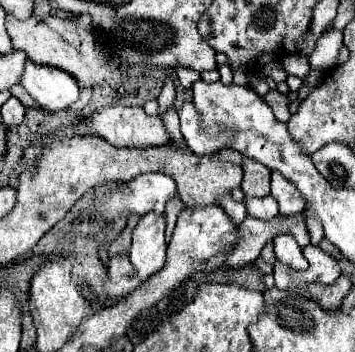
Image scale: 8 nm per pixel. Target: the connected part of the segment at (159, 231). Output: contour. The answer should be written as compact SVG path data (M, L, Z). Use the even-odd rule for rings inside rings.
M155 213L143 215L133 231L133 245L129 253L129 261L143 281L163 269L165 249L165 219Z

